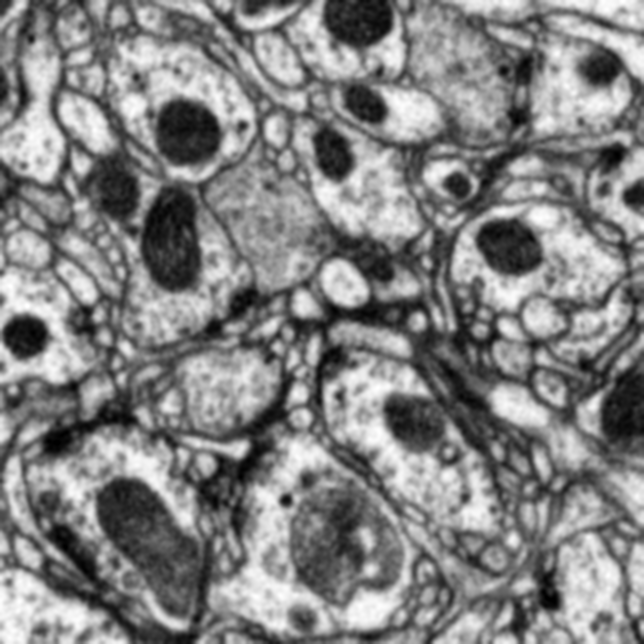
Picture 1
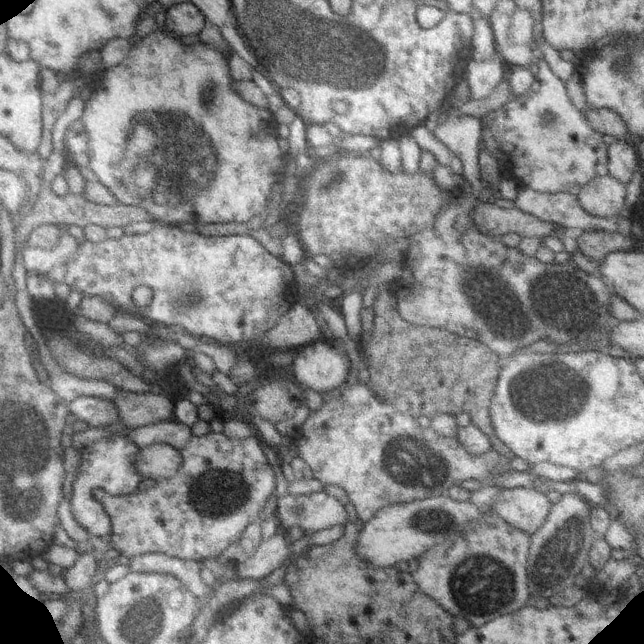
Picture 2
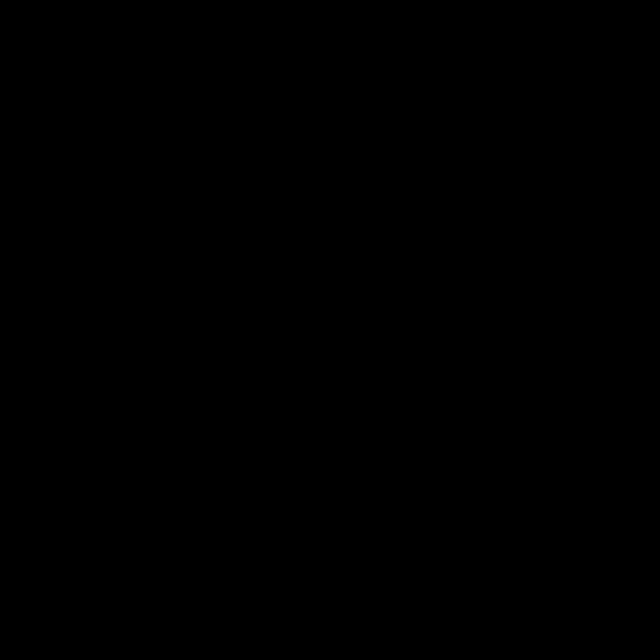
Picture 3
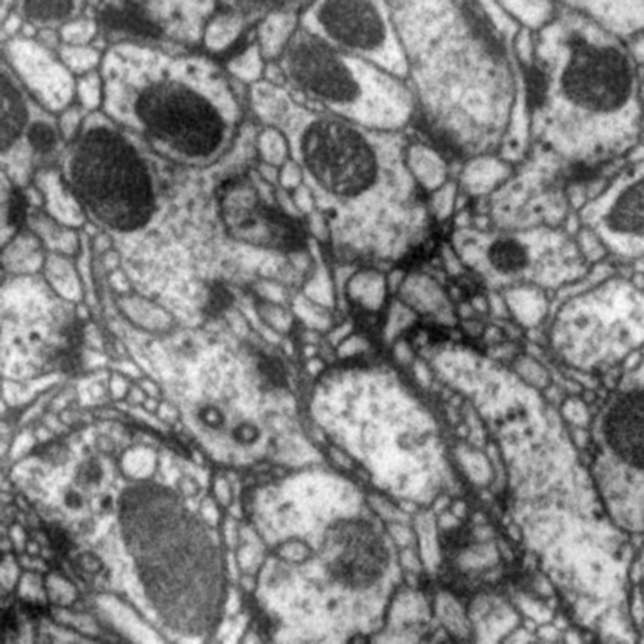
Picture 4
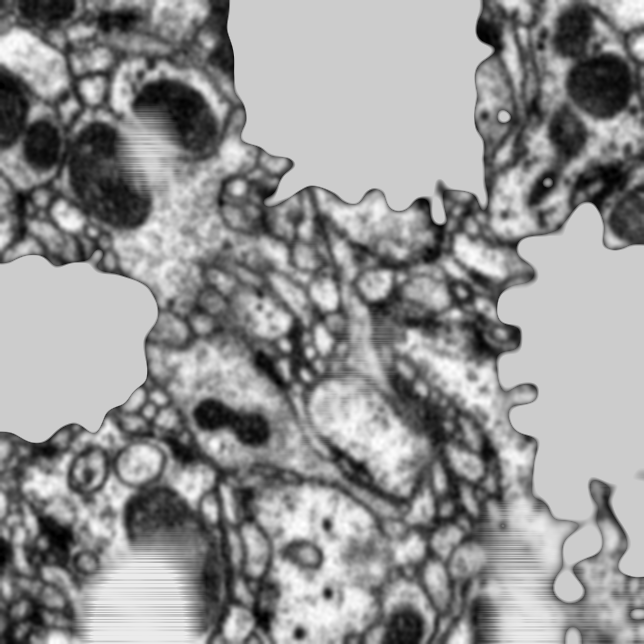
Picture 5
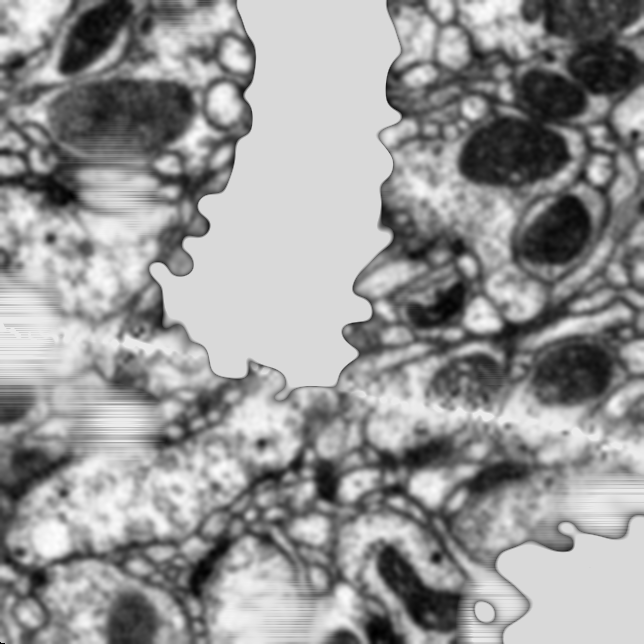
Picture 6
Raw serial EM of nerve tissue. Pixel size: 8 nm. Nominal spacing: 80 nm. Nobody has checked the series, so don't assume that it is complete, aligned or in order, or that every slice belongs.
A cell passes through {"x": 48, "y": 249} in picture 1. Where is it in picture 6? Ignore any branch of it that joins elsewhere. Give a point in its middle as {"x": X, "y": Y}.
{"x": 453, "y": 52}

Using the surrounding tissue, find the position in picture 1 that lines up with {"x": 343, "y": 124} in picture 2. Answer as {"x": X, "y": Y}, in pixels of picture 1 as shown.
{"x": 185, "y": 466}

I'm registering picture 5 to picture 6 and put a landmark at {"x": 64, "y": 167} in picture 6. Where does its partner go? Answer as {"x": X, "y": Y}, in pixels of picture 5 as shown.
{"x": 242, "y": 603}

